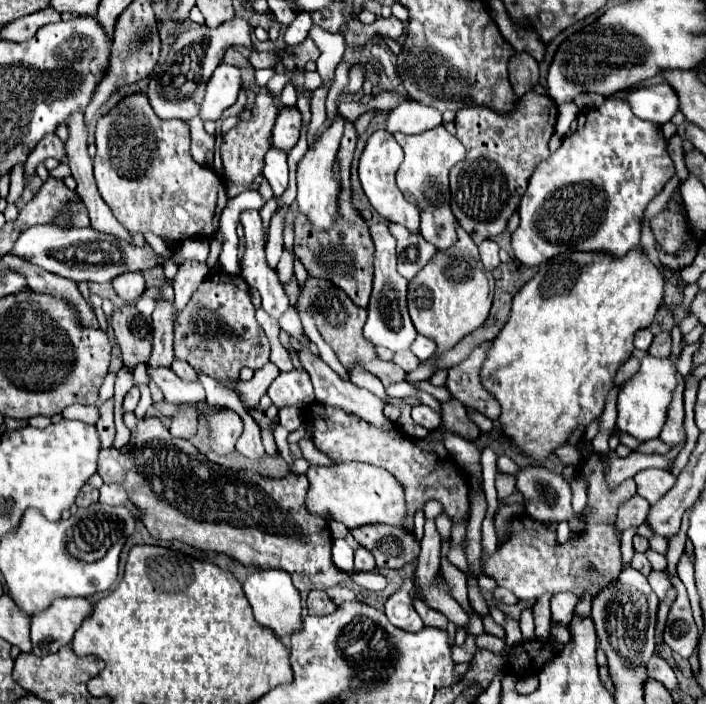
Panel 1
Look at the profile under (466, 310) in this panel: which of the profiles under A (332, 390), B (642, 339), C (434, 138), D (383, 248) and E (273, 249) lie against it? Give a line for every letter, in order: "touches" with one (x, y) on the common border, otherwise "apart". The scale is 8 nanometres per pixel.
A: apart
B: apart
C: touches (448, 248)
D: touches (408, 310)
E: apart

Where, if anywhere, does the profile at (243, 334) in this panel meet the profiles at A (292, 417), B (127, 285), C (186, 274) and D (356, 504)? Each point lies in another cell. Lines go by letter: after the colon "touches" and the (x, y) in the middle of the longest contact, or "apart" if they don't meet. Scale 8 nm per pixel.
A: apart
B: apart
C: touches (191, 297)
D: apart

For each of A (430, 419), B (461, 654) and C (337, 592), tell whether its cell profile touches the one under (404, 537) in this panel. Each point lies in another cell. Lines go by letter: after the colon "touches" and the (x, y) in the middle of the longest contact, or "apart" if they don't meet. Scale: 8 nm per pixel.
A: apart
B: apart
C: apart

